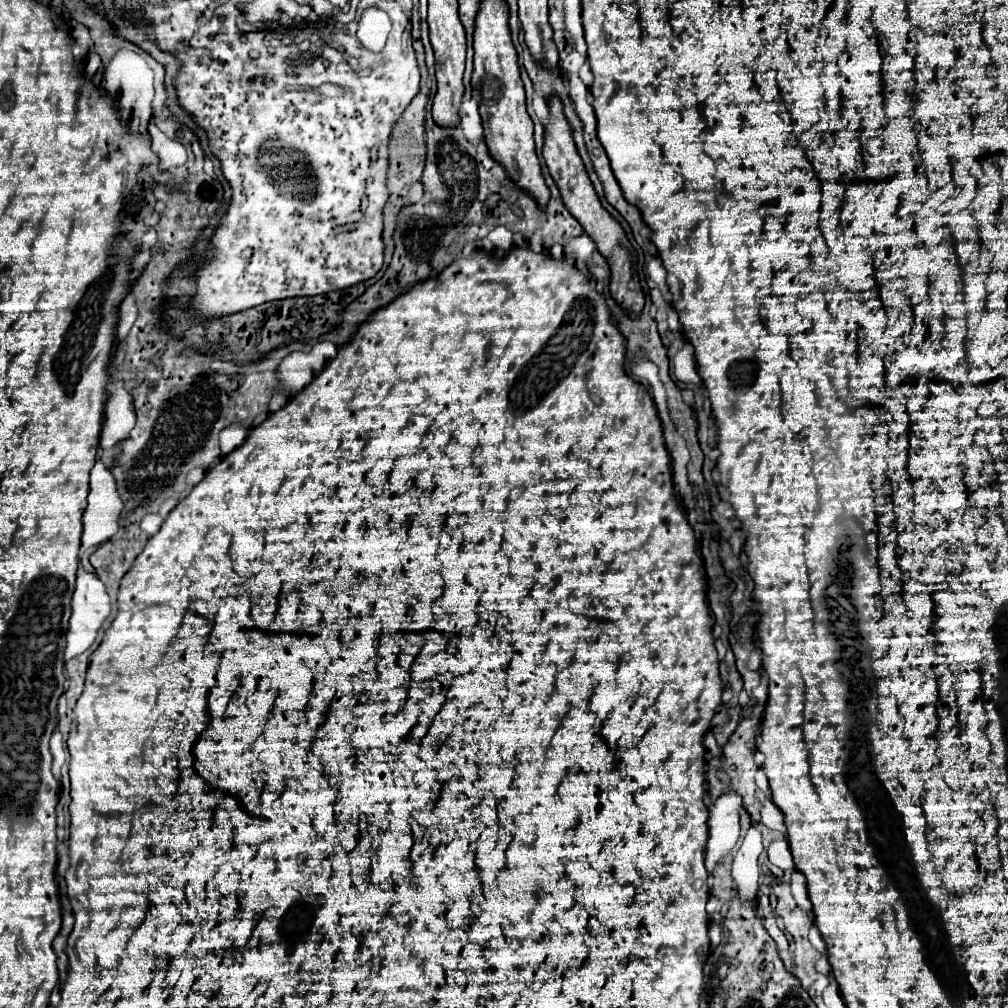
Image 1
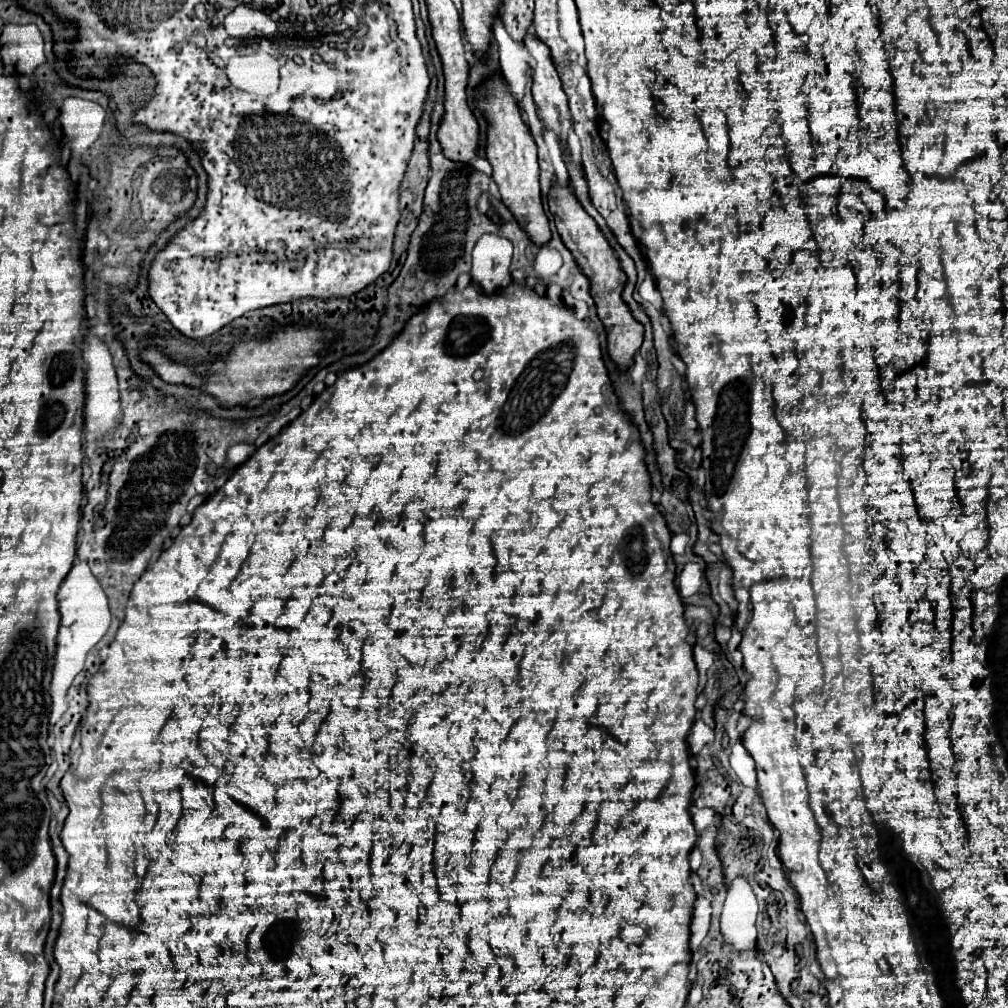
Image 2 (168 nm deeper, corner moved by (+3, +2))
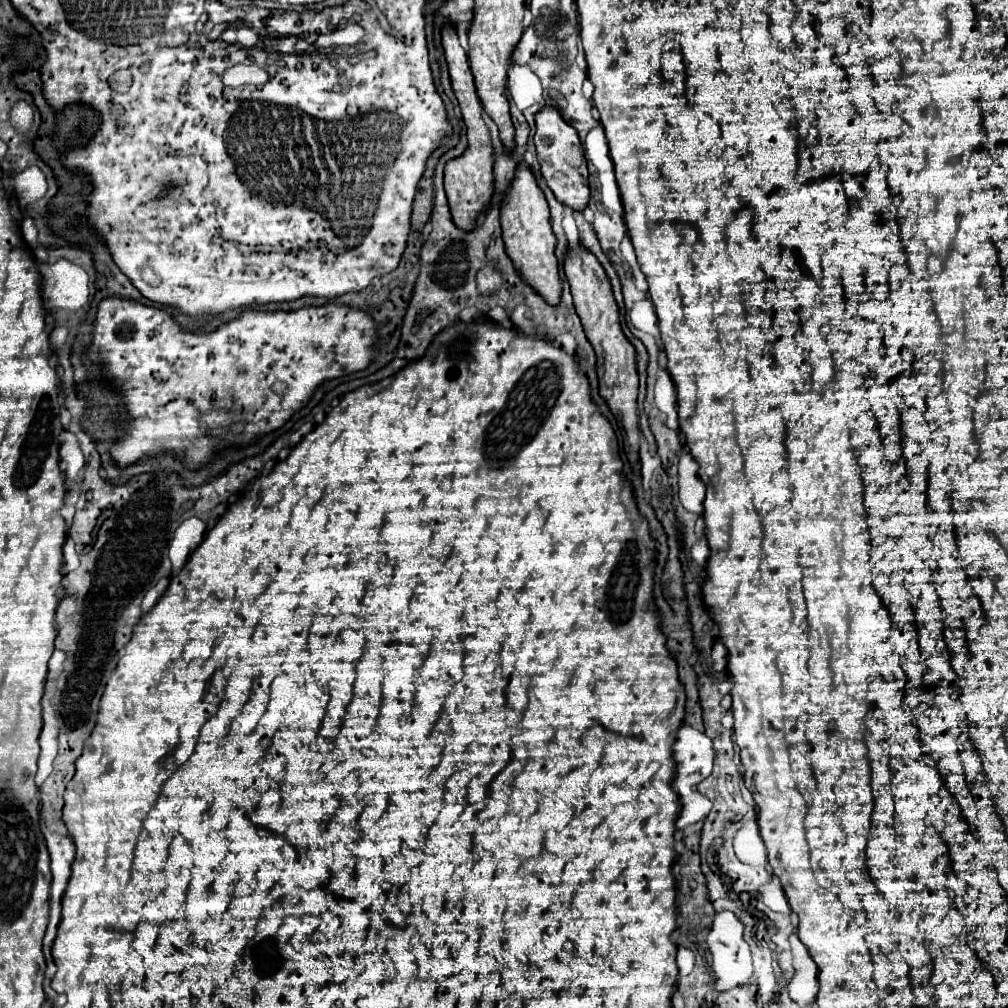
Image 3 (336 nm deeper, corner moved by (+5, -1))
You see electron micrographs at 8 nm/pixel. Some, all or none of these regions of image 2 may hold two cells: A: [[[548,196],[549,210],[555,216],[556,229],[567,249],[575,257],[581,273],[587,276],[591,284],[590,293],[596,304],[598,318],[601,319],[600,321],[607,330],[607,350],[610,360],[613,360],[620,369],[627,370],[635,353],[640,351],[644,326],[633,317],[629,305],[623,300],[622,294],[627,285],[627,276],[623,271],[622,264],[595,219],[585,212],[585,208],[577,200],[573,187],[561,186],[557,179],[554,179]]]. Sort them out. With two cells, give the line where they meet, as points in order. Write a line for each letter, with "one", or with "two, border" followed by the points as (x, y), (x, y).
A: one

